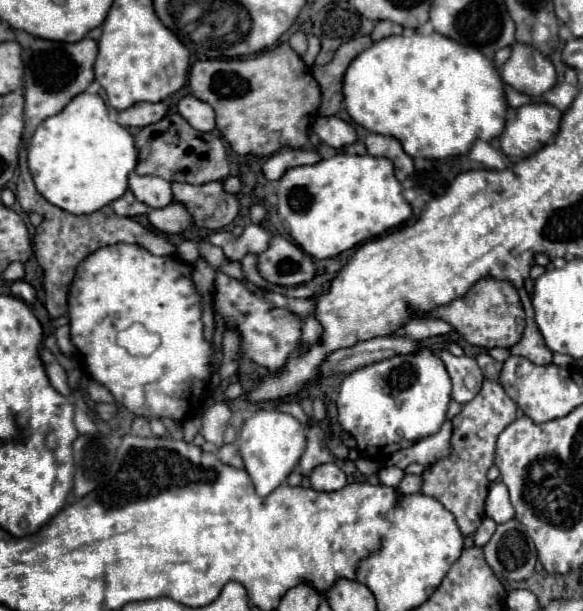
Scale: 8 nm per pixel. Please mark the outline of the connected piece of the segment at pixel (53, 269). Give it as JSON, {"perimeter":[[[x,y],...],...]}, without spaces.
{"perimeter":[[[22,153],[22,157],[20,157],[20,179],[18,179],[16,199],[26,213],[36,211],[36,213],[44,215],[44,223],[40,227],[36,227],[36,233],[34,233],[34,251],[36,251],[36,259],[38,259],[40,267],[44,269],[46,309],[52,319],[66,315],[64,295],[68,293],[68,285],[74,279],[74,271],[78,269],[78,263],[82,263],[82,259],[86,259],[86,255],[98,251],[98,247],[106,247],[106,245],[114,245],[114,243],[138,243],[138,247],[146,247],[146,251],[150,251],[152,255],[164,257],[164,255],[174,253],[174,245],[170,245],[170,241],[164,235],[144,229],[138,221],[134,221],[130,217],[118,217],[110,205],[106,205],[100,211],[90,213],[90,215],[70,215],[64,209],[48,203],[38,193],[38,189],[32,181],[32,175],[26,165],[26,153]]]}

